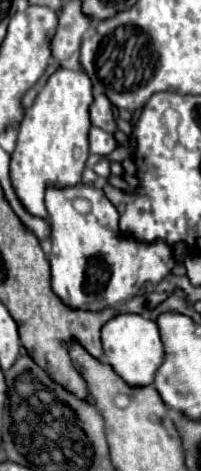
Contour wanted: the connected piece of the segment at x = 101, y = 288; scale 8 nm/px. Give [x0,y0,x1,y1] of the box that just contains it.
[46,183,174,311]

